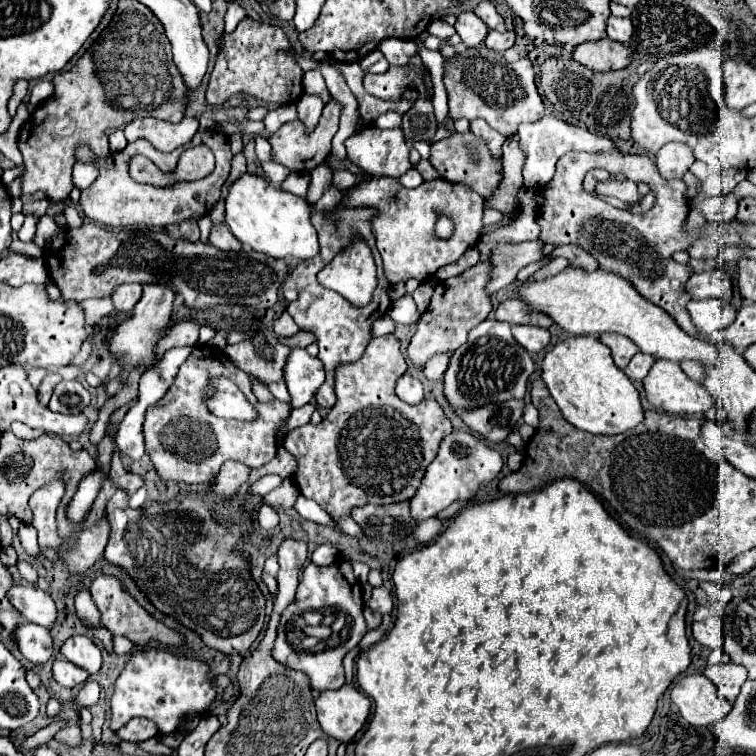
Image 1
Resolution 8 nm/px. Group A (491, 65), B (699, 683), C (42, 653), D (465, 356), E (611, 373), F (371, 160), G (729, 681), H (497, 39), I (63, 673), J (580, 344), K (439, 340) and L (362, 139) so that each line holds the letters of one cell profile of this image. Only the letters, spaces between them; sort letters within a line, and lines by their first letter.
A
B
C
D
E J
F L
G
H
I
K

